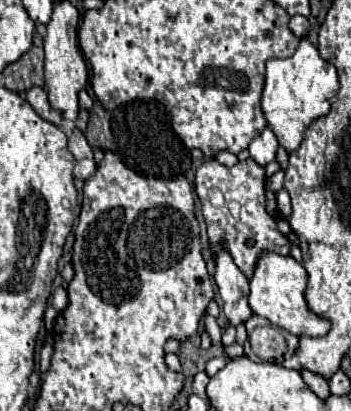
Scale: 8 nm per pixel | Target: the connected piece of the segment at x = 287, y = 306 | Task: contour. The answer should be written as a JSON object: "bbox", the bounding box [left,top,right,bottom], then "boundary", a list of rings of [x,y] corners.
{"bbox":[249,253,331,337],"boundary":[[[265,253],[257,267],[255,275],[251,279],[251,295],[249,295],[249,305],[255,315],[265,317],[271,321],[271,325],[281,327],[289,331],[295,337],[309,335],[309,337],[323,337],[331,329],[331,321],[327,317],[321,317],[313,313],[307,305],[305,299],[305,287],[307,287],[307,271],[301,263],[297,263],[291,255],[283,257],[277,253]]]}

